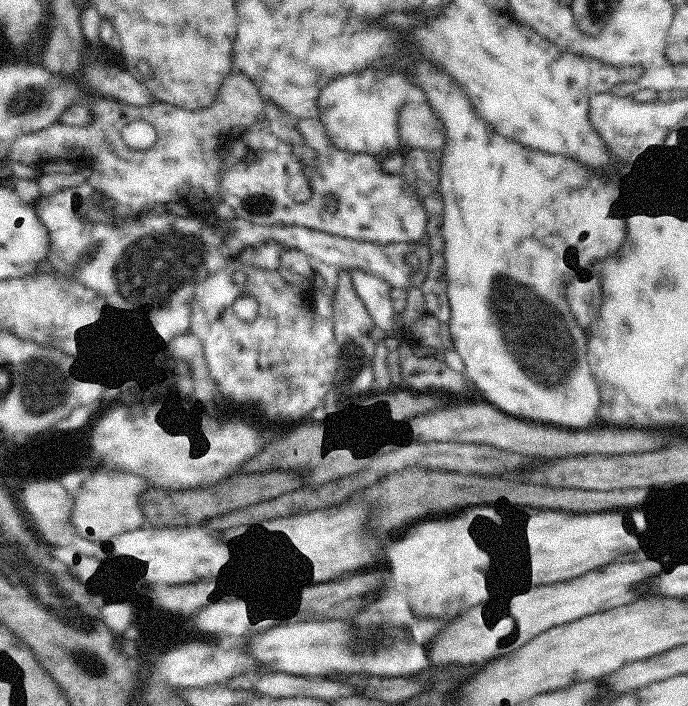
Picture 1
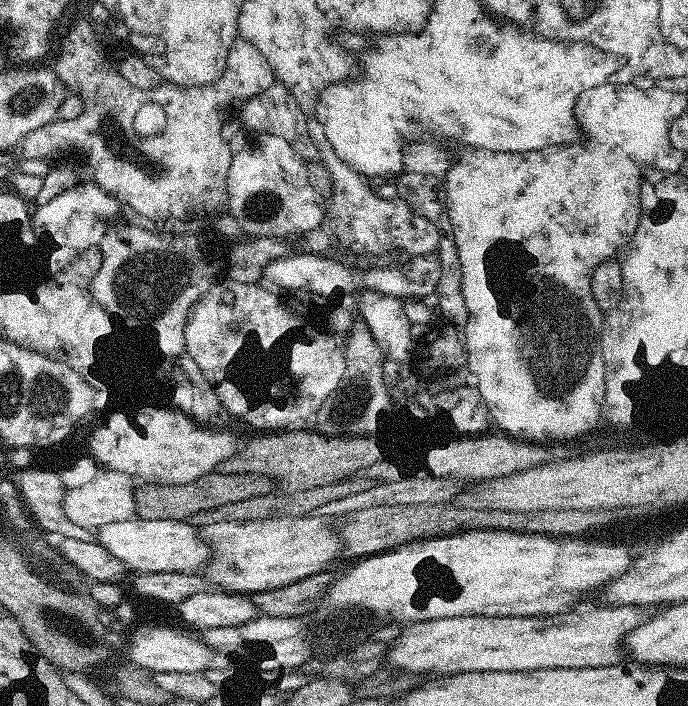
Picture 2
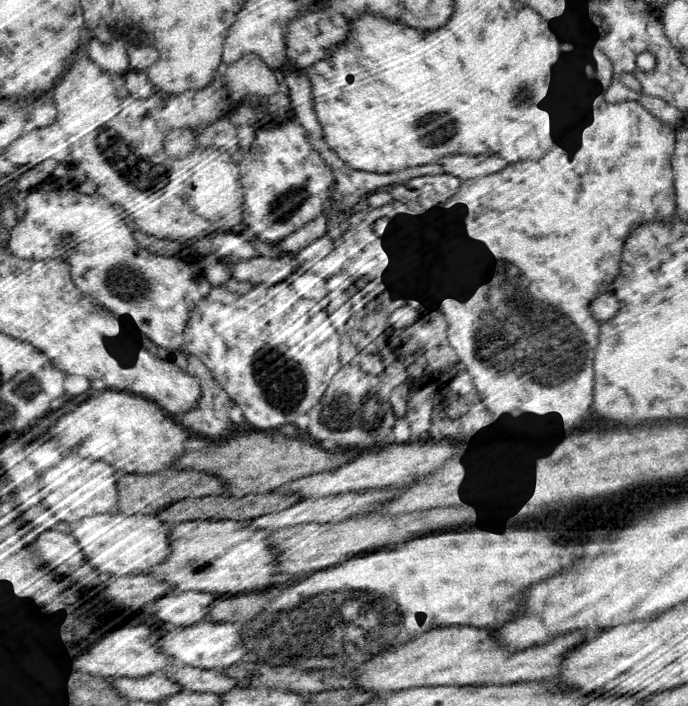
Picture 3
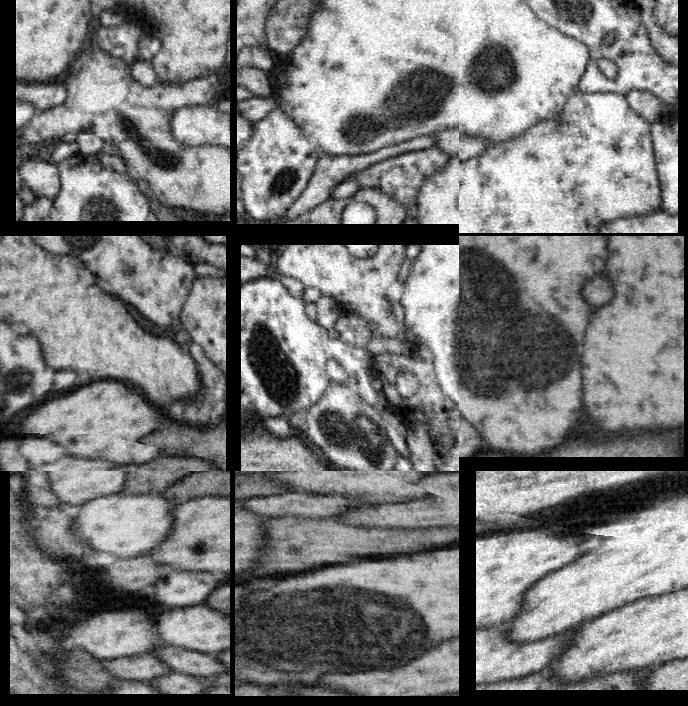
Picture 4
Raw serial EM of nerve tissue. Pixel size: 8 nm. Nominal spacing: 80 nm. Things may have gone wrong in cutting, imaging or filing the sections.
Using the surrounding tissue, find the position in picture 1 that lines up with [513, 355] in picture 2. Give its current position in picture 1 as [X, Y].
[495, 349]

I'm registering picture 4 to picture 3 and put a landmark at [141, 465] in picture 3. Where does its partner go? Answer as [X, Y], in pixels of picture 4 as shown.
[148, 454]

